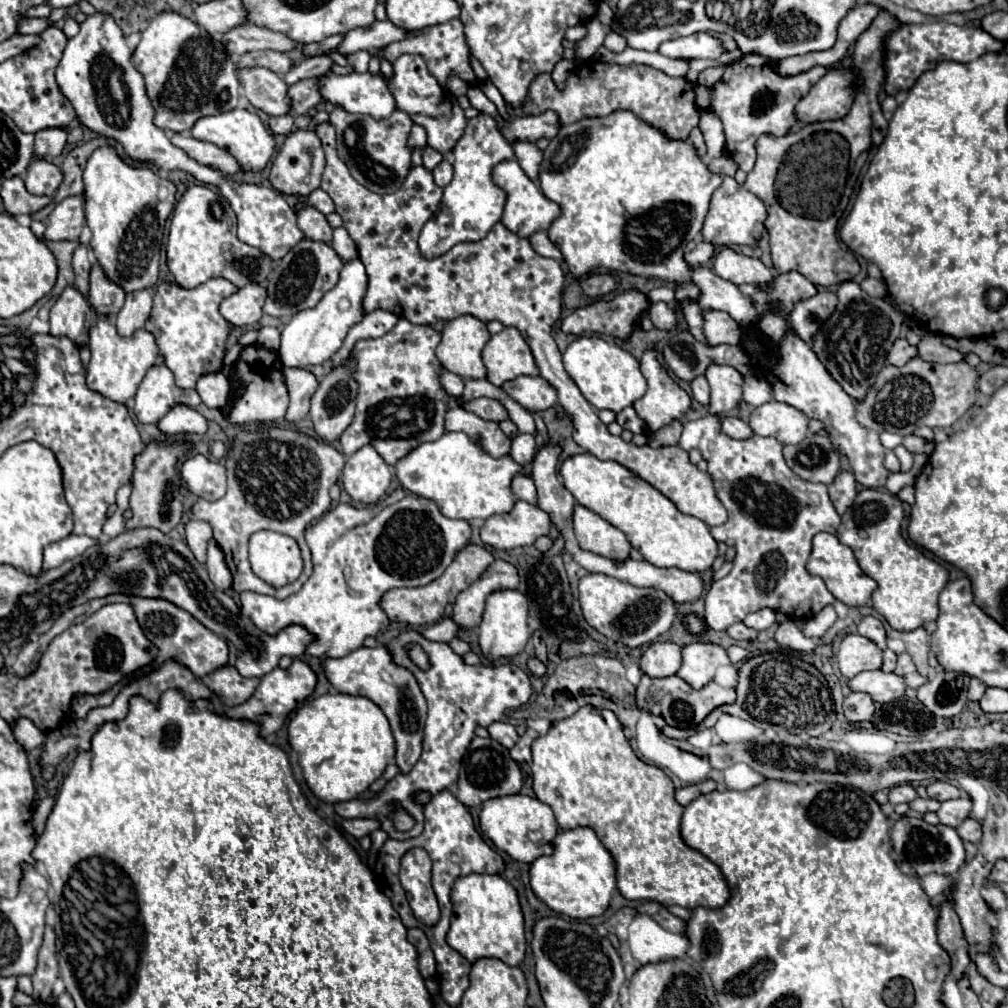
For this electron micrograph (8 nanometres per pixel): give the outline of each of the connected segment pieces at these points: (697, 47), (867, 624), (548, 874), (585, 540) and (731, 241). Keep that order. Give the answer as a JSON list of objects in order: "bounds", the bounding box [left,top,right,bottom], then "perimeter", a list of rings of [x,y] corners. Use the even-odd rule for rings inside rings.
[{"bounds":[660,32,724,60],"perimeter":[[[696,32],[686,38],[676,38],[660,44],[660,54],[668,58],[682,58],[682,60],[692,60],[692,58],[718,58],[724,52],[720,40]]]},{"bounds":[856,616,886,650],"perimeter":[[[862,616],[856,626],[858,626],[858,634],[870,638],[878,648],[882,648],[882,650],[886,648],[886,632],[884,632],[884,626],[878,618]]]},{"bounds":[530,828,616,920],"perimeter":[[[592,828],[562,830],[554,840],[554,854],[540,856],[532,862],[530,884],[534,894],[552,912],[580,920],[594,918],[604,914],[612,900],[616,890],[616,864]]]},{"bounds":[574,504,632,564],"perimeter":[[[580,504],[574,506],[574,534],[580,548],[586,548],[588,552],[610,558],[616,564],[630,558],[632,544],[626,534]]]},{"bounds":[702,176,766,246],"perimeter":[[[724,176],[724,182],[712,194],[710,210],[702,226],[704,242],[710,242],[714,246],[756,246],[766,232],[766,216],[766,204],[756,194],[742,188],[734,178]]]}]

